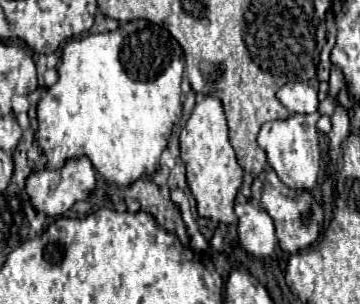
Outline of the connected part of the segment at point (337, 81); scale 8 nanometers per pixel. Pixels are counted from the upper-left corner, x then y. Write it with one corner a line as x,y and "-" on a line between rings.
332,65
332,69
330,69
330,93
328,93
328,95
336,95
342,87
344,87
342,69
338,69
338,67

